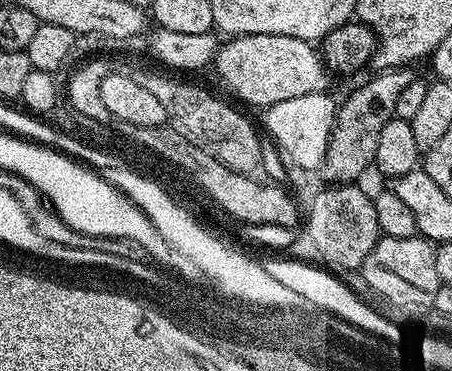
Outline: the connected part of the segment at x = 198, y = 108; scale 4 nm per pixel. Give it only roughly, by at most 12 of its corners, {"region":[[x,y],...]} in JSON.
{"region":[[115,56],[75,70],[129,76],[165,108],[170,125],[213,160],[270,183],[263,142],[239,110],[191,82]]}

